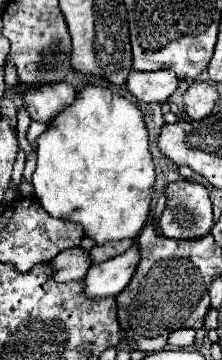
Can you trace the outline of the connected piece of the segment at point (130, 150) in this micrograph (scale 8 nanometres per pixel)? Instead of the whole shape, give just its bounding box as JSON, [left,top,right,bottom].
[33,86,155,244]

